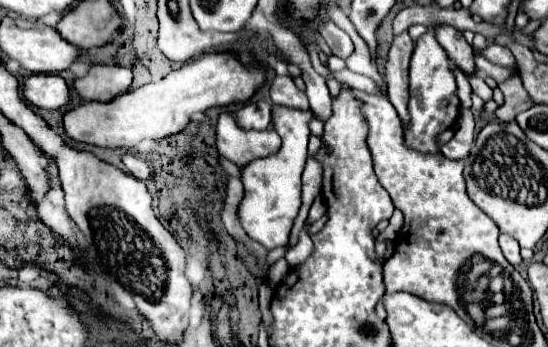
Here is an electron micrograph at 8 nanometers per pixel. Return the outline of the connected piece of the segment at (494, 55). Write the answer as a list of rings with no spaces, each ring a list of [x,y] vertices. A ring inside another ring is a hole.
[[[493,42],[483,50],[479,50],[479,48],[473,48],[473,50],[479,52],[481,56],[485,56],[489,62],[495,62],[499,66],[515,66],[515,58],[513,58],[513,54],[507,46],[501,46],[501,44]]]

